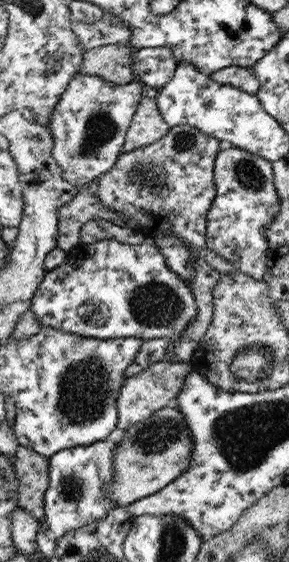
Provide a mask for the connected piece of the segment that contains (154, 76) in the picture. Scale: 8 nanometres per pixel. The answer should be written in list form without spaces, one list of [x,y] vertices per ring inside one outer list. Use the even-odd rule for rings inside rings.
[[[141,48],[133,57],[132,72],[139,84],[159,90],[175,73],[177,60],[167,48]]]

